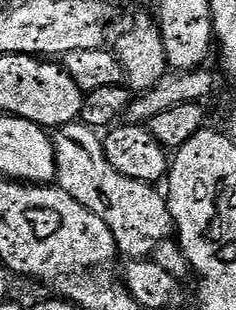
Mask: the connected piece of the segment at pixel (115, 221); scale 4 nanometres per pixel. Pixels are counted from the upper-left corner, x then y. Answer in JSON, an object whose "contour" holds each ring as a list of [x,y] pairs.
{"contour":[[[80,123],[62,125],[56,130],[52,138],[54,153],[57,156],[57,178],[56,184],[61,187],[72,199],[87,207],[87,211],[95,211],[103,223],[115,235],[118,254],[125,259],[149,259],[154,256],[156,249],[165,240],[174,236],[173,217],[169,214],[169,203],[164,192],[161,193],[148,181],[136,181],[127,179],[127,175],[119,175],[111,163],[107,163],[107,155],[102,138],[98,130],[89,129]]]}

